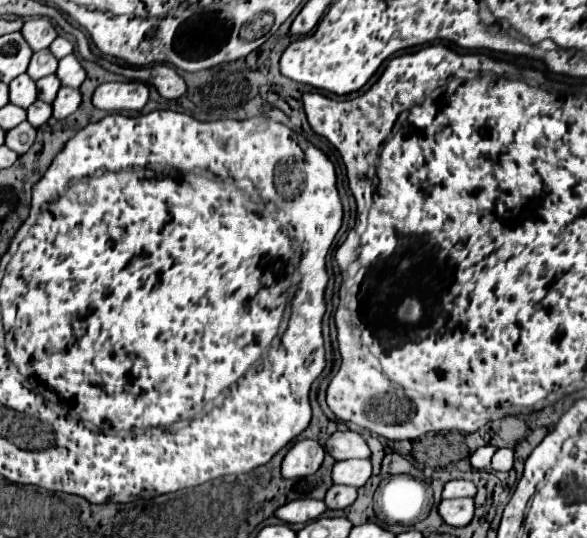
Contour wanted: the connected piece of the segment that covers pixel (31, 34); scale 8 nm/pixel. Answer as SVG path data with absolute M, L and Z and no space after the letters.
M28 19L22 27L22 35L32 47L32 51L42 51L50 47L52 41L58 37L50 19Z

